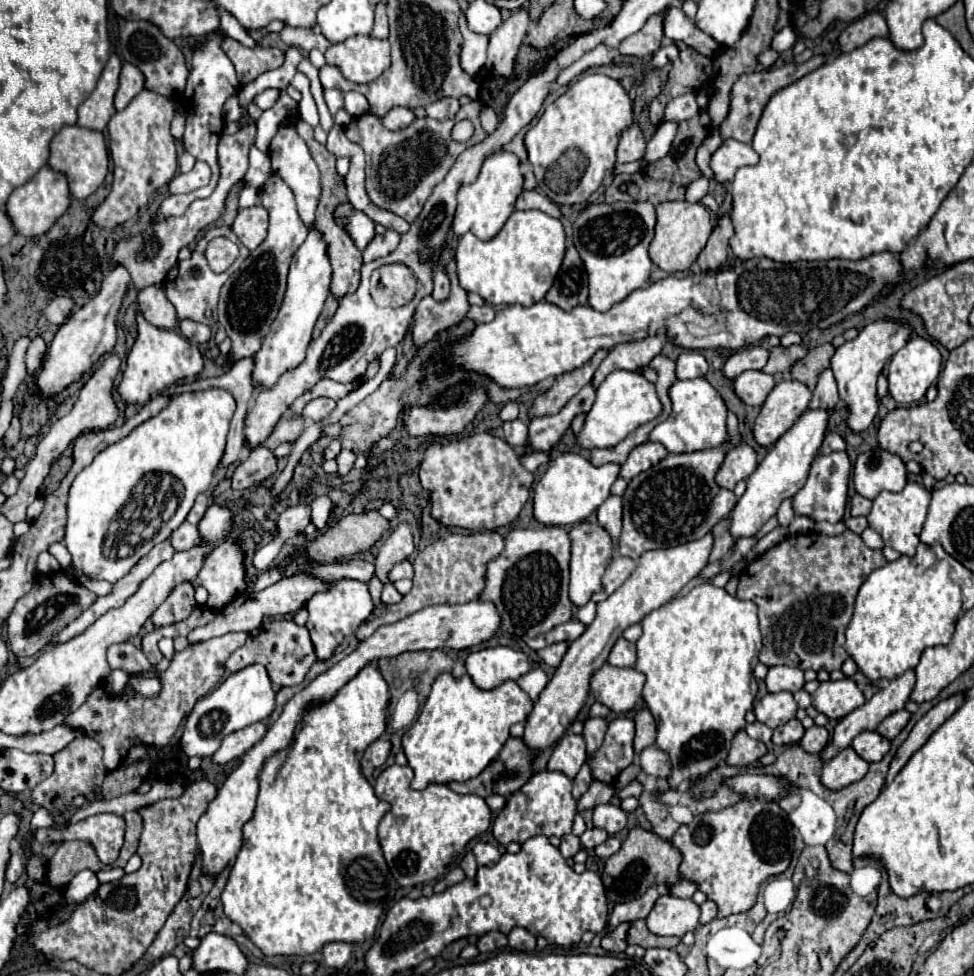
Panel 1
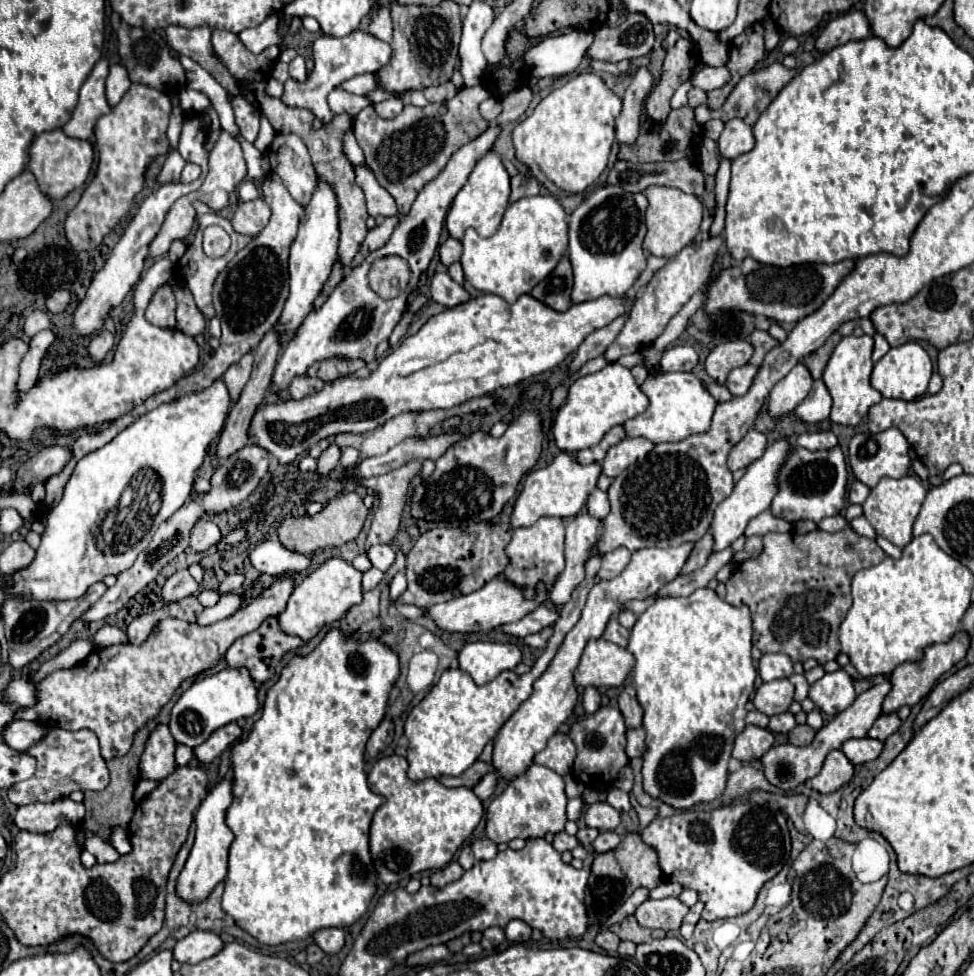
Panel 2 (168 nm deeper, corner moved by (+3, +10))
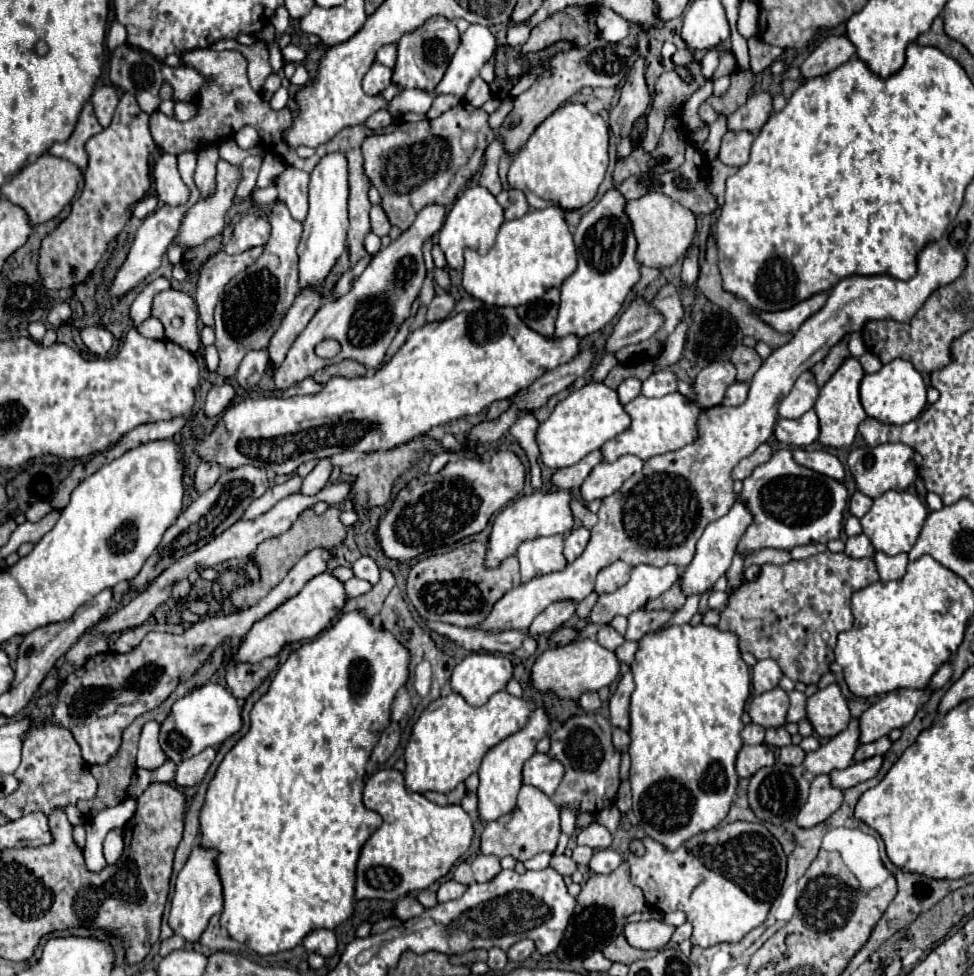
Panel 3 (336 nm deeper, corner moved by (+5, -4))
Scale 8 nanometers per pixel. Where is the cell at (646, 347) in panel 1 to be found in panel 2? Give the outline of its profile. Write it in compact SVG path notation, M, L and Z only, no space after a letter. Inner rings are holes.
M706 238L698 244L690 244L684 250L680 250L672 260L666 262L664 268L660 268L652 280L648 282L646 290L634 298L632 306L630 306L630 314L628 314L628 322L622 328L622 332L618 334L616 342L612 342L612 346L608 346L606 350L606 358L608 362L616 362L620 356L624 354L634 354L638 350L642 350L644 346L650 346L666 328L668 320L692 298L694 292L698 292L710 278L712 274L712 264L716 260L716 252L722 246L722 238Z

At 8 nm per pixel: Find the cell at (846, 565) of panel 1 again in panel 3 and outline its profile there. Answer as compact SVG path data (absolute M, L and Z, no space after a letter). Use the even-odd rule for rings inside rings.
M820 552L804 560L790 560L788 564L764 564L758 578L752 582L742 582L728 600L728 606L720 612L720 630L732 630L740 638L740 652L750 652L756 660L772 658L782 668L784 676L794 682L816 684L834 662L836 638L840 632L850 630L854 616L850 612L852 592L866 588L878 580L878 570L872 560L850 560L844 552Z

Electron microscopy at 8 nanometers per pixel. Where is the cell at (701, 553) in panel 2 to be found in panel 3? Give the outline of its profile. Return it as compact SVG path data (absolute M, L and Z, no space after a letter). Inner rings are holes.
M678 580L670 590L666 590L660 598L646 604L646 608L668 608L668 610L680 610L686 602L686 594L682 592L682 580Z

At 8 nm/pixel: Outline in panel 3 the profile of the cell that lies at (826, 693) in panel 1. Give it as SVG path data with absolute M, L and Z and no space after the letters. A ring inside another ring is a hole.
M838 684L818 690L814 696L810 696L806 712L808 712L810 724L814 726L814 732L820 738L836 736L848 726L852 718Z

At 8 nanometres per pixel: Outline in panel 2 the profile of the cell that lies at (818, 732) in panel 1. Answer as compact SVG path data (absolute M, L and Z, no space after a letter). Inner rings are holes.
M802 724L802 726L796 726L788 732L788 742L794 744L794 746L806 746L806 744L812 742L814 734L816 732L808 724Z

